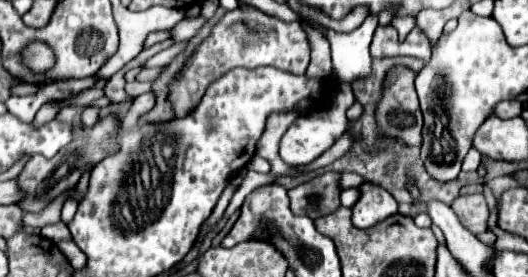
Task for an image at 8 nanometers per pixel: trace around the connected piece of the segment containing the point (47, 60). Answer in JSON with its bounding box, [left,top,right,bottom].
[21,42,55,68]

